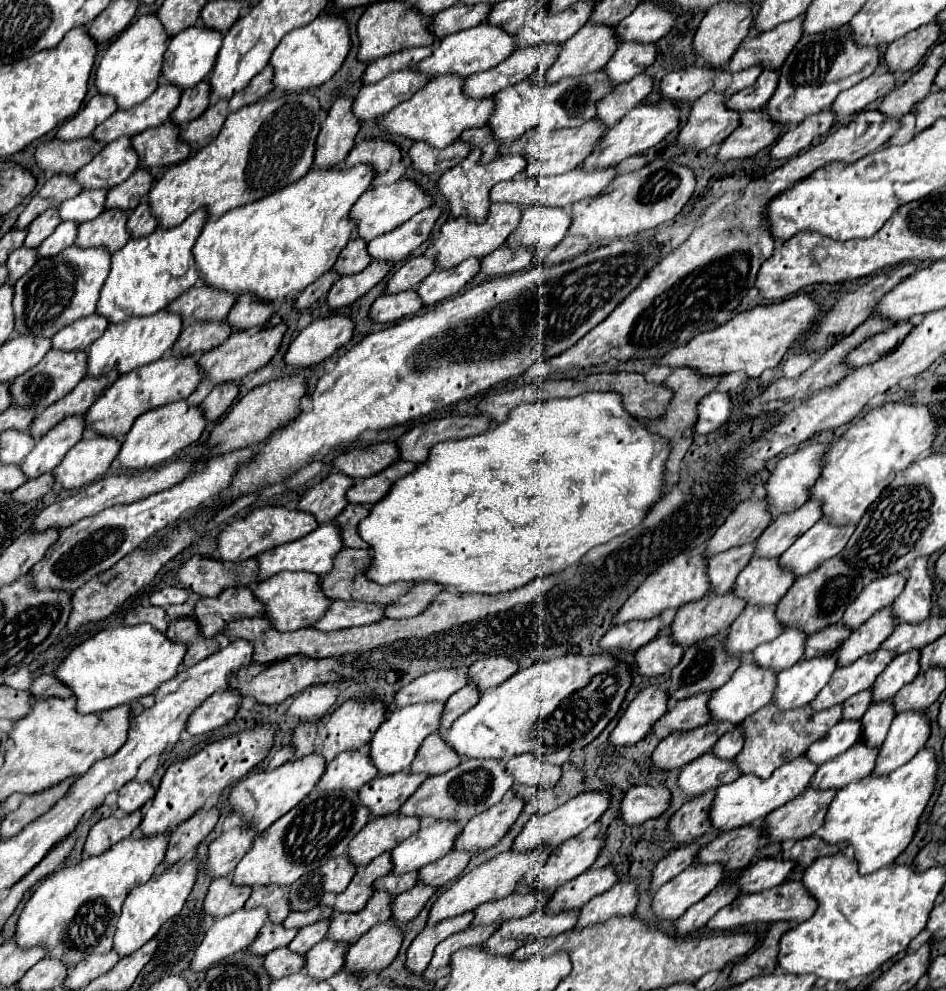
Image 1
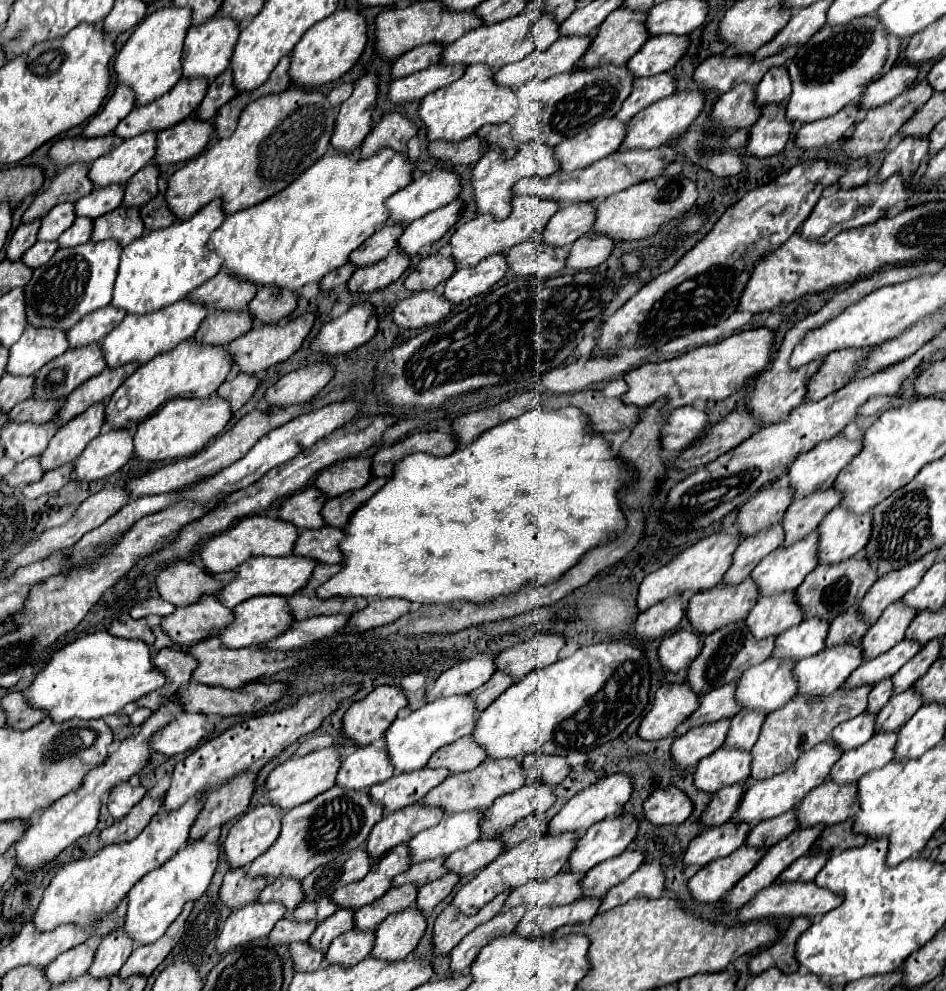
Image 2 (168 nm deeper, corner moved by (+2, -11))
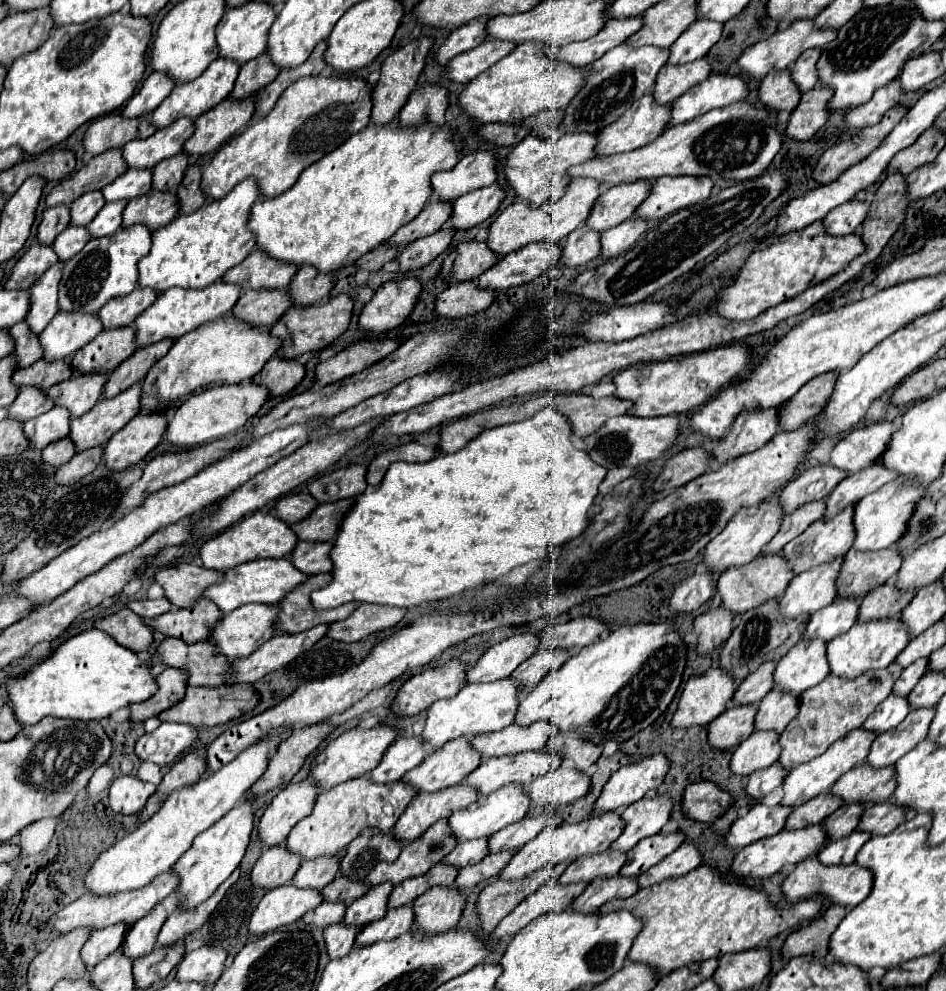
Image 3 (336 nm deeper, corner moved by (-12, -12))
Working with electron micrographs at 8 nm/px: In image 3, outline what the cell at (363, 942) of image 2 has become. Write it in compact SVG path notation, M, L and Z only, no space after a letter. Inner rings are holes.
M406 903L398 909L390 909L386 913L386 917L362 927L356 937L356 943L370 945L374 941L388 941L392 937L398 937L398 935L410 931L412 925L414 925L414 905Z

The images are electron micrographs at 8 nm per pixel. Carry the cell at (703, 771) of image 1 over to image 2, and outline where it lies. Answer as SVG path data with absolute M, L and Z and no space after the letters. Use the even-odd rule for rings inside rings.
M718 748L714 754L698 762L694 786L702 792L716 794L726 786L744 784L746 778L750 778L750 752Z

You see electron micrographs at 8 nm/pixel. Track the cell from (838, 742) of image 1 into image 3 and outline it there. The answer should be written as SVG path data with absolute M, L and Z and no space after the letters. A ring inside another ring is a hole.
M888 695L878 707L876 711L866 719L866 723L862 725L864 729L870 729L878 735L882 735L888 729L894 729L906 715L910 713L910 703L906 697L900 695Z

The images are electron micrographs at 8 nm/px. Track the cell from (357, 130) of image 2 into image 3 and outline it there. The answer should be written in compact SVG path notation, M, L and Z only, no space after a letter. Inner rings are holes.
M418 37L412 43L400 47L398 51L394 51L382 65L382 75L372 91L372 101L374 101L374 109L372 109L372 123L374 125L382 125L382 123L392 123L396 113L402 109L402 105L406 103L408 95L412 93L412 89L418 83L418 77L426 65L426 57L430 53L434 45L432 37Z

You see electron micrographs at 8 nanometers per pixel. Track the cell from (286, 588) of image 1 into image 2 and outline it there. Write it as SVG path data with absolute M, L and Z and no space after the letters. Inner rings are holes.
M278 594L256 596L234 608L234 622L224 632L220 632L220 638L222 638L222 644L228 648L260 646L262 642L274 640L280 634L284 634L292 622L294 618L292 618L292 610L288 608L288 598L278 596Z

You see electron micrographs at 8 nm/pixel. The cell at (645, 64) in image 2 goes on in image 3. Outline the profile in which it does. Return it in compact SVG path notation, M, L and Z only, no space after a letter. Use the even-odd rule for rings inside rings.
M694 21L670 47L668 63L688 63L702 59L710 51L710 47L720 39L722 27L724 25L718 21Z

